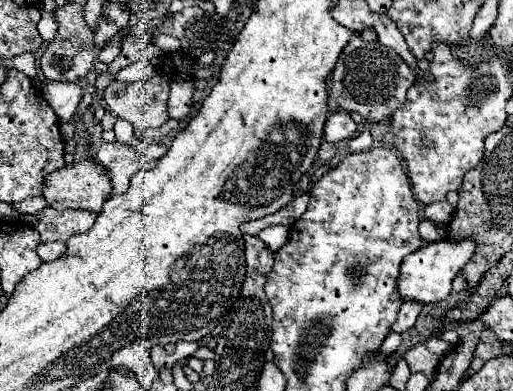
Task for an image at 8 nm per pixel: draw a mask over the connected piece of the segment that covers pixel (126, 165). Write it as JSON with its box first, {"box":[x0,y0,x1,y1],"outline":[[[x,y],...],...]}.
{"box":[81,114,157,194],"outline":[[[83,114],[81,122],[89,130],[89,134],[93,136],[91,158],[107,168],[107,172],[111,176],[111,182],[113,182],[113,192],[115,194],[123,194],[129,188],[129,180],[131,180],[133,174],[137,174],[141,170],[149,170],[149,168],[153,168],[157,164],[157,162],[145,160],[143,156],[139,156],[127,144],[121,144],[121,142],[107,144],[101,138],[103,128],[101,128],[101,124],[97,124],[93,114]]]}

